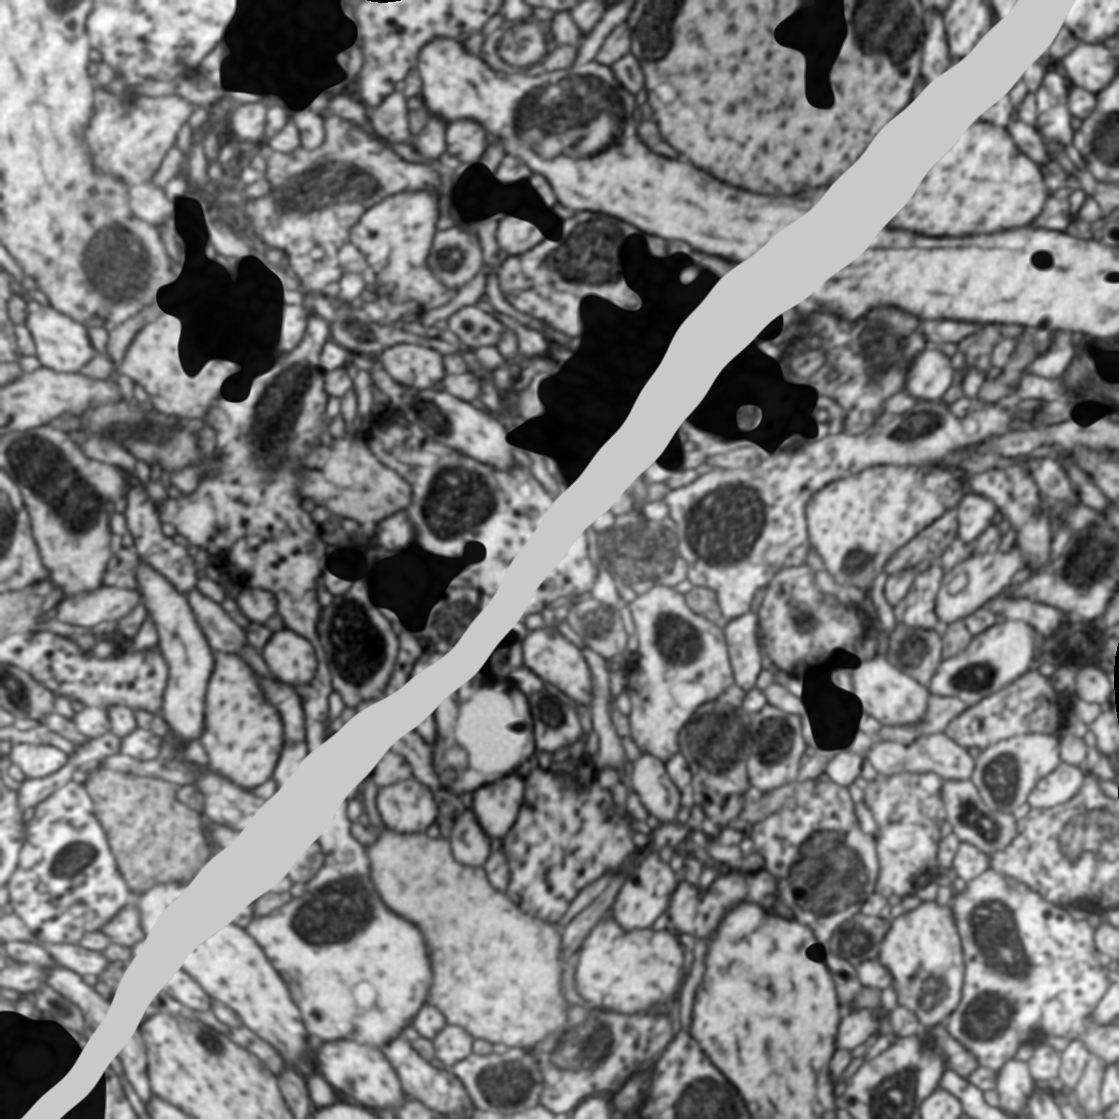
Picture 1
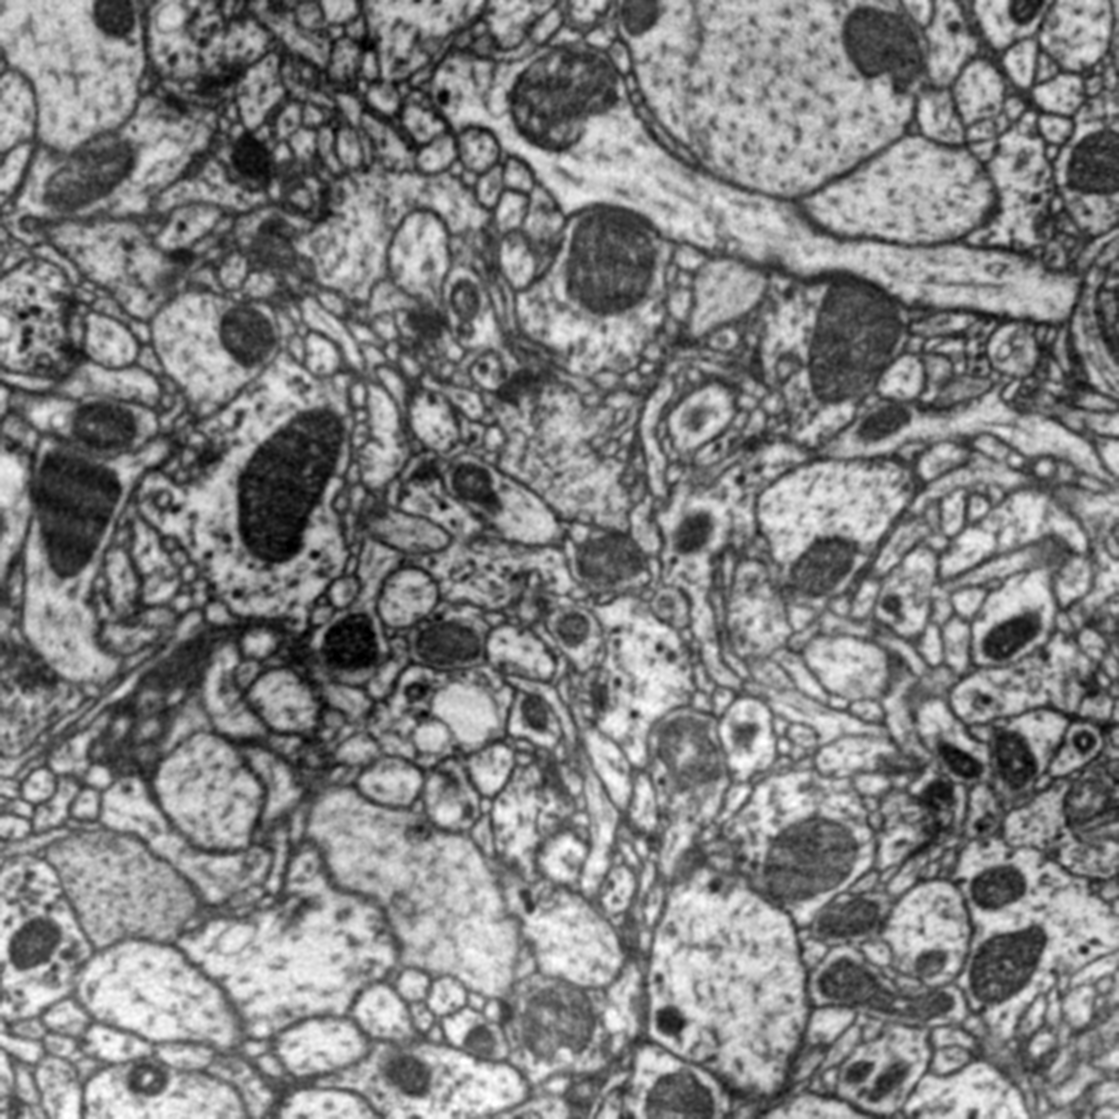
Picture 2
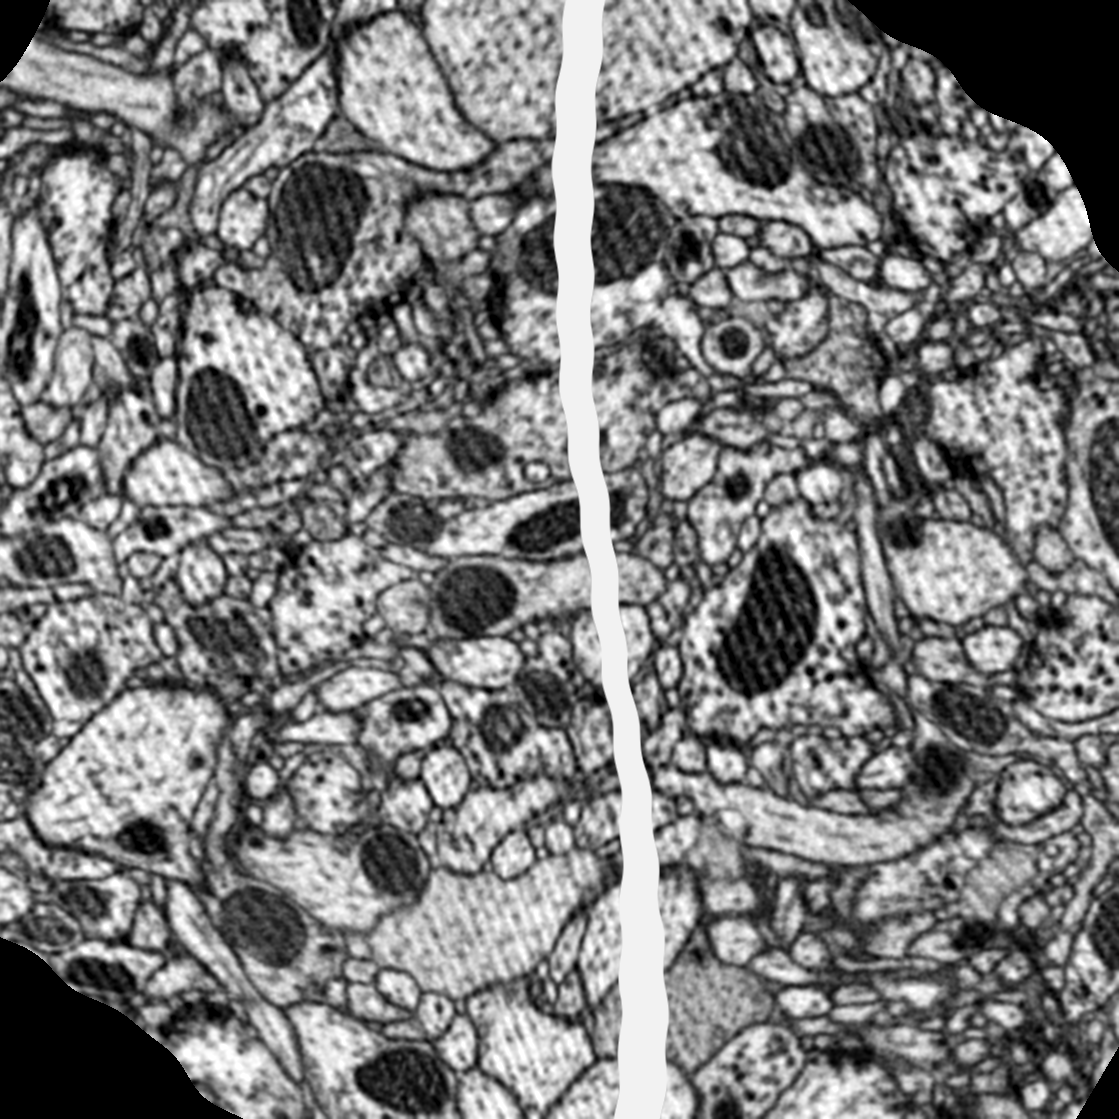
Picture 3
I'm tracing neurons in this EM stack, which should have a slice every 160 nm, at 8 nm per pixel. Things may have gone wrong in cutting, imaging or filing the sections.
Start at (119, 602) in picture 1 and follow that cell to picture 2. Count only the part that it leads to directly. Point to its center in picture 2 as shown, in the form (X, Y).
(129, 640)

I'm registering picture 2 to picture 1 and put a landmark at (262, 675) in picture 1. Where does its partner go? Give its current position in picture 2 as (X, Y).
(239, 710)

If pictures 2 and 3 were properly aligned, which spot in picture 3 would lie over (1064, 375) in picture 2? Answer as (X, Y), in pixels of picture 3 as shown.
(126, 113)

